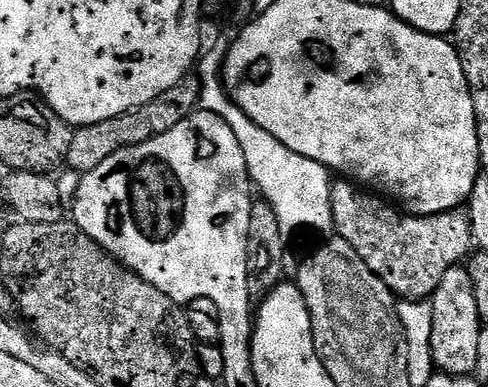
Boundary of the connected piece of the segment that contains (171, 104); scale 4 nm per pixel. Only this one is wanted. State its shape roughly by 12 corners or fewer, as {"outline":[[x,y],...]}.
{"outline":[[182,78],[141,109],[81,125],[67,168],[94,171],[197,112],[200,78]]}

